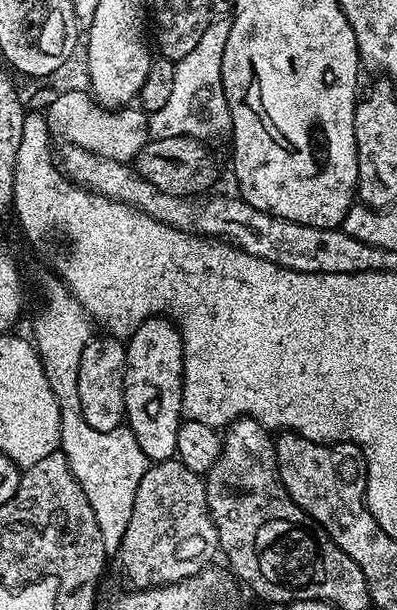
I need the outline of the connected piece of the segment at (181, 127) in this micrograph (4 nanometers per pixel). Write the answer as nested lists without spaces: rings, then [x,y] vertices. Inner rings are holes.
[[[228,19],[211,22],[211,26],[203,30],[203,38],[199,38],[195,50],[191,50],[187,58],[176,61],[175,87],[171,90],[171,99],[163,105],[163,110],[155,110],[149,116],[150,137],[194,136],[196,140],[209,142],[212,136],[221,136],[224,132],[226,135],[230,131],[229,107],[221,77],[227,34],[231,34]]]

